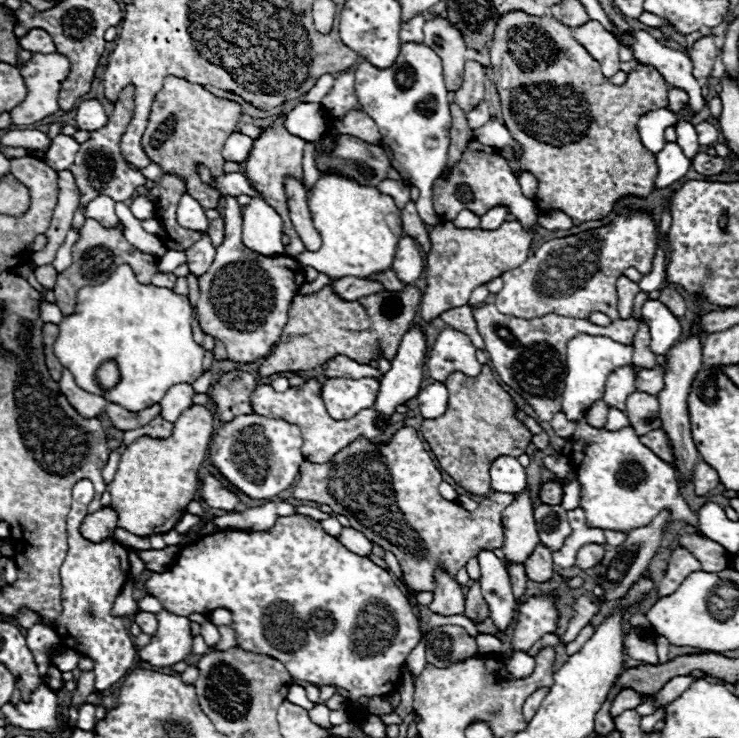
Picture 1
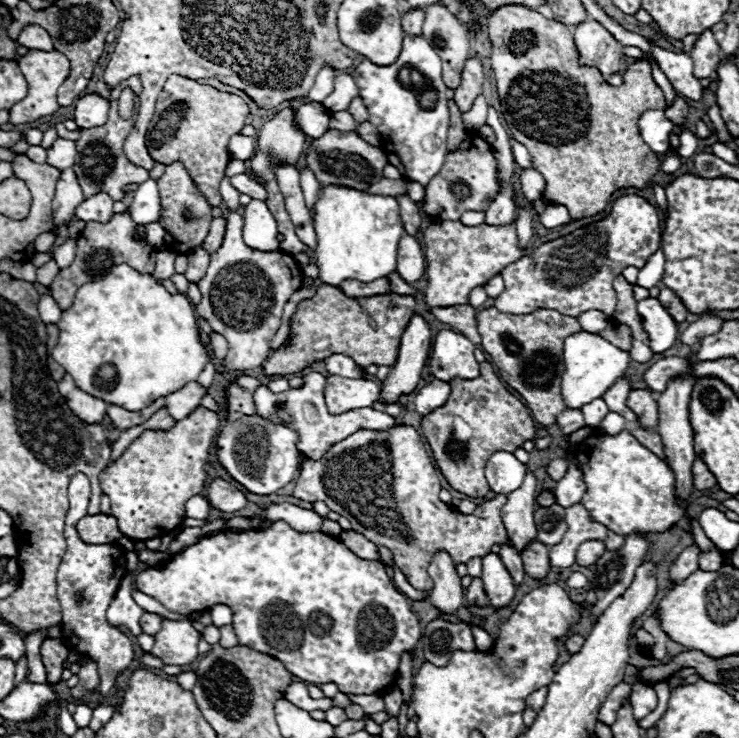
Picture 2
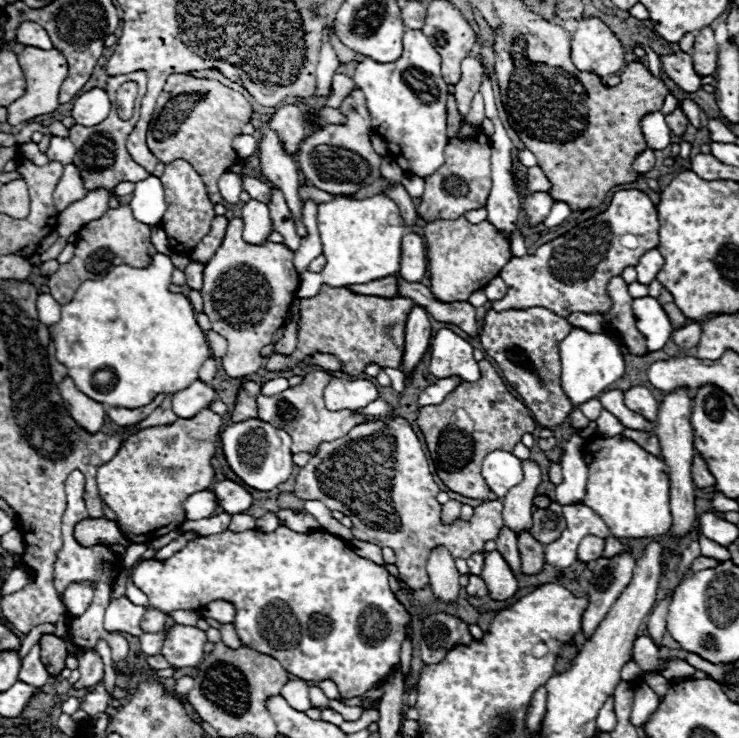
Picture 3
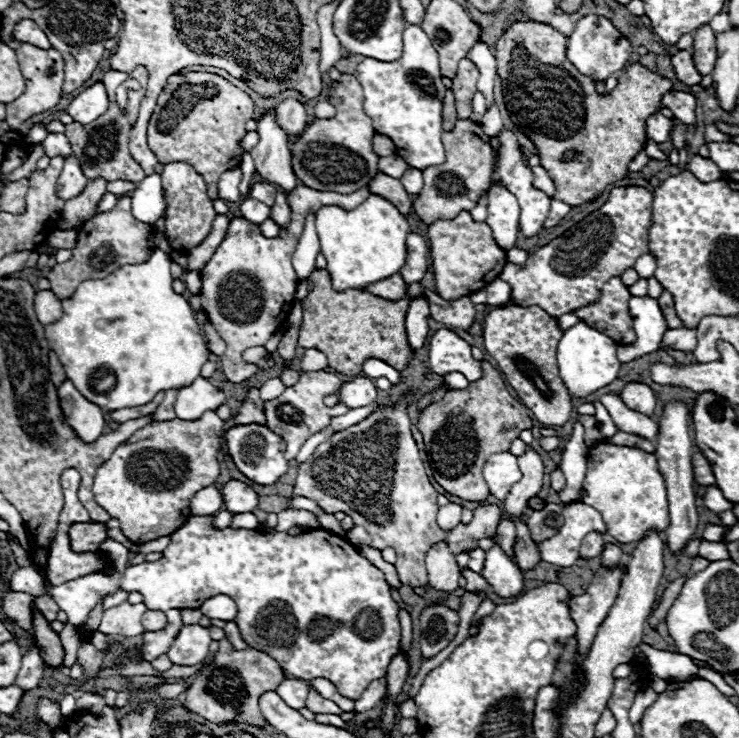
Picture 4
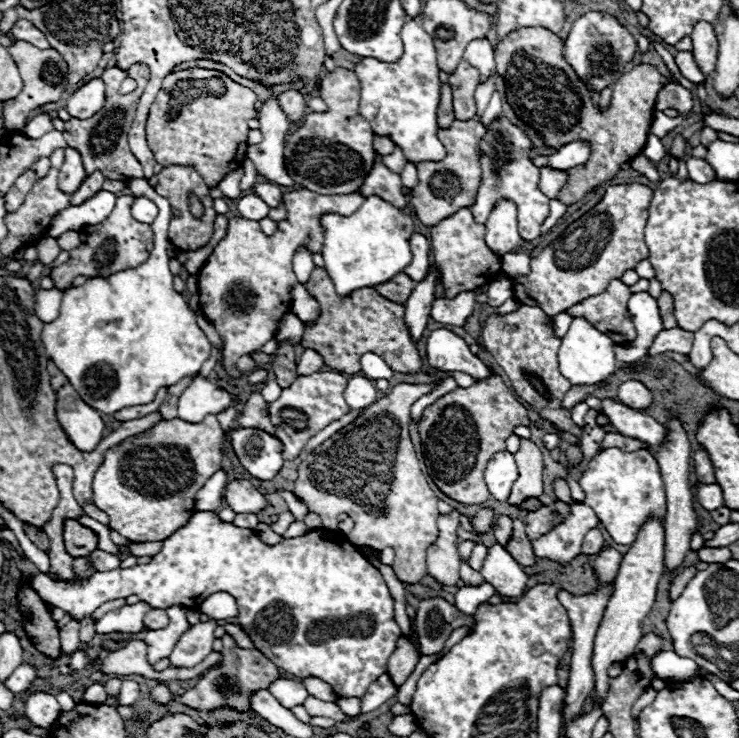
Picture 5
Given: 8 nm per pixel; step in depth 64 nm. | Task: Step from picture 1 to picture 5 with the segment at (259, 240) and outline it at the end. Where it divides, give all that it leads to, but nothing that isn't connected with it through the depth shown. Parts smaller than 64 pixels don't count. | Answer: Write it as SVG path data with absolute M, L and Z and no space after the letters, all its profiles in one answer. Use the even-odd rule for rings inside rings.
M248 194L248 196L242 196L238 200L238 212L242 218L246 220L262 220L268 216L268 206L254 194Z

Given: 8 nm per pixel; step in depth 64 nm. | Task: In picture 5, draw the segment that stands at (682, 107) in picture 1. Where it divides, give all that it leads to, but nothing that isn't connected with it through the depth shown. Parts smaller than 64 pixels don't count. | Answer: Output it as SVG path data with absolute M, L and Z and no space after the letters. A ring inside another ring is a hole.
M676 134L674 138L672 138L672 146L670 146L670 154L672 156L676 156L678 160L686 154L686 140L680 136L680 134Z

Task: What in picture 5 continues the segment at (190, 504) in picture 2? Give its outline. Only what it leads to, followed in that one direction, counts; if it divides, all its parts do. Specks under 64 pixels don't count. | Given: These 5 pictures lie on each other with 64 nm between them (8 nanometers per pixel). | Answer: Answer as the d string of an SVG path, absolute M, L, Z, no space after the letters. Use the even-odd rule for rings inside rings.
M218 470L206 484L202 490L198 490L196 500L194 500L194 510L198 512L216 512L222 506L222 498L224 498L224 488L226 488L228 480L226 480L226 472Z

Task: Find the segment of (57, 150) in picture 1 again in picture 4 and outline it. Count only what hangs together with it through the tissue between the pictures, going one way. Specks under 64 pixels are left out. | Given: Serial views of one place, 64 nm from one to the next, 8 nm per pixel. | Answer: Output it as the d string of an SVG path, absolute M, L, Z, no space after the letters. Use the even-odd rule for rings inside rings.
M48 134L46 140L42 142L42 146L46 150L46 156L50 156L50 158L54 158L54 156L68 158L72 154L72 146L64 134Z

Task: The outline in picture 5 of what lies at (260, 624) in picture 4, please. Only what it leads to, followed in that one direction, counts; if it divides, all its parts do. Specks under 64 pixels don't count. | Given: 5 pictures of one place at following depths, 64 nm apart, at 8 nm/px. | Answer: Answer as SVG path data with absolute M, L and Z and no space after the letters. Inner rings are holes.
M194 512L194 516L190 516L190 522L186 522L182 530L164 540L162 550L148 564L94 572L88 578L78 578L76 584L54 582L44 572L22 574L20 586L26 584L30 584L44 602L62 608L76 622L90 616L100 604L114 598L126 598L130 594L140 596L140 600L150 604L152 608L166 610L174 604L198 608L210 594L228 592L236 598L238 604L236 620L240 628L250 636L256 650L260 650L278 668L294 674L296 678L322 678L334 688L338 696L344 698L364 696L368 686L386 672L388 658L396 650L396 642L400 638L400 628L394 620L394 598L390 596L382 574L342 534L318 528L306 532L304 536L282 538L278 544L268 546L256 536L254 530L220 522L218 514L214 512Z

